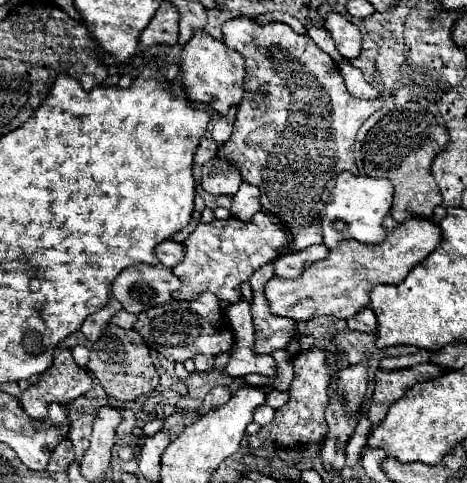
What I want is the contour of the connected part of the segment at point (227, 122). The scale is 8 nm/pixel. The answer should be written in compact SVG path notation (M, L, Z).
M232 106L230 114L226 116L220 116L216 122L214 122L214 134L212 138L218 142L218 144L224 144L228 142L228 136L232 136L232 126L234 126L234 120L236 120L236 106Z

